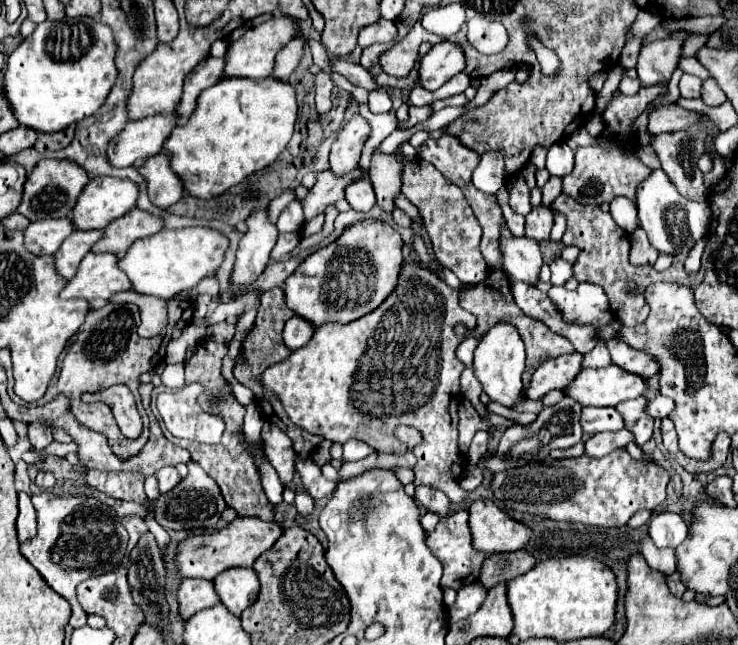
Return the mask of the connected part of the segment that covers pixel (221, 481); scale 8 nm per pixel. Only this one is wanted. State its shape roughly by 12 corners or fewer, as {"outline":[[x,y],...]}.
{"outline":[[230,397],[222,441],[178,441],[218,483],[240,517],[274,521],[238,429],[244,407]]}

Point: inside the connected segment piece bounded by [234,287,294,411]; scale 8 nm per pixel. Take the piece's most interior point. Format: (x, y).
(263, 347)

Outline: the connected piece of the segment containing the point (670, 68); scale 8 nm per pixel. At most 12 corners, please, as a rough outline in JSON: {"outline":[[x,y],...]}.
{"outline":[[684,35],[642,43],[638,79],[664,85],[678,67]]}

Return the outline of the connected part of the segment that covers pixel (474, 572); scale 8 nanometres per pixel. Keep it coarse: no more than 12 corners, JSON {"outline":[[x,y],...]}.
{"outline":[[468,511],[440,519],[426,543],[442,587],[476,579],[486,555],[472,549]]}

